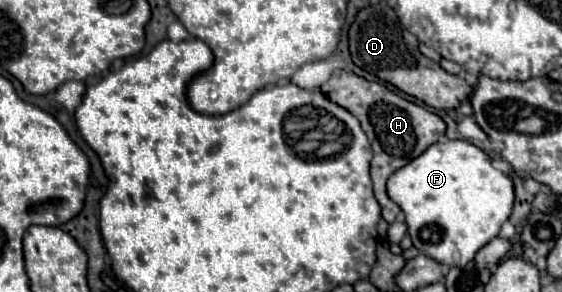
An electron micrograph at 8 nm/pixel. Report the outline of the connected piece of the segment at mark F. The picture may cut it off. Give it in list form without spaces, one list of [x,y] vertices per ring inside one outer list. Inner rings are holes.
[[[444,140],[432,144],[428,150],[424,150],[418,158],[408,162],[406,166],[398,168],[390,178],[388,178],[388,196],[402,208],[406,214],[406,226],[408,226],[408,236],[412,238],[412,244],[430,256],[432,260],[446,264],[446,266],[456,266],[464,268],[480,250],[486,246],[492,238],[498,236],[500,226],[508,220],[512,212],[512,202],[514,202],[514,186],[508,176],[504,176],[500,170],[496,170],[490,164],[490,158],[476,148],[474,144],[466,140]],[[426,226],[430,232],[428,240],[420,238],[420,230]]]

